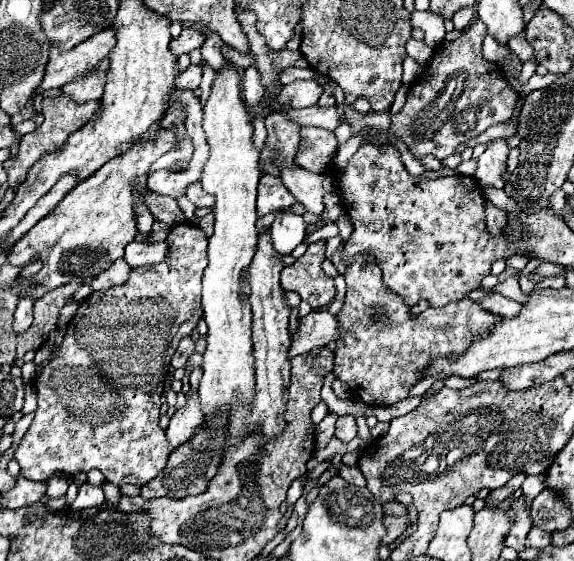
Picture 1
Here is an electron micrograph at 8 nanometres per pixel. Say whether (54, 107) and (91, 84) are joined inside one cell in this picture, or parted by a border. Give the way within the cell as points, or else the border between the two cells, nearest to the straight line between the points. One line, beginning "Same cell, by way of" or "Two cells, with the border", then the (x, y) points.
Two cells, with the border (63, 94), (66, 94), (67, 96), (69, 96), (69, 98), (74, 99), (74, 101), (78, 103), (88, 102), (91, 100), (100, 100)

